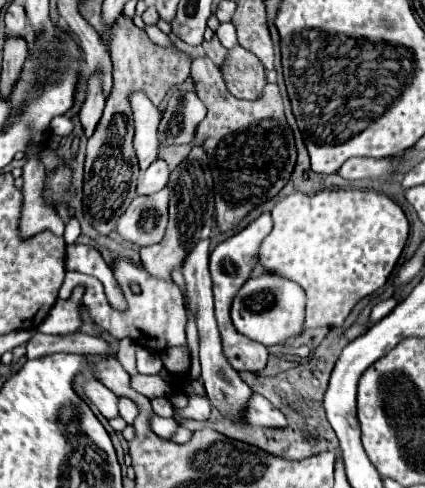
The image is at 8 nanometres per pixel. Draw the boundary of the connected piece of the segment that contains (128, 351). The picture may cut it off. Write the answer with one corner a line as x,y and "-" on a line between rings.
121,340
119,342
117,358
119,358
121,366
129,372
129,376
137,374
137,368
135,368
135,344
131,340

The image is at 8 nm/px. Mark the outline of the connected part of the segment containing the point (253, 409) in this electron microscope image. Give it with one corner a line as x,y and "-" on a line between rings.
255,394
255,398
251,398
251,406
247,406
247,422
261,428
287,428
283,412
277,410
261,394

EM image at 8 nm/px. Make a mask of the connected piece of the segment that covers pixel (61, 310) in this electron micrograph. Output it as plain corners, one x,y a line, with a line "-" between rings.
77,286
69,300
57,300
49,310
49,316
37,328
43,334
73,334
81,328
79,298
85,294
83,286

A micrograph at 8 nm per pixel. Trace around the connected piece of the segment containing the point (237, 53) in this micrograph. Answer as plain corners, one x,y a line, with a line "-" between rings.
235,46
227,52
225,62
221,64
221,74
227,90
235,98
243,100
259,98
263,86
267,84
265,68
259,58
255,58
255,54
243,50
241,46

